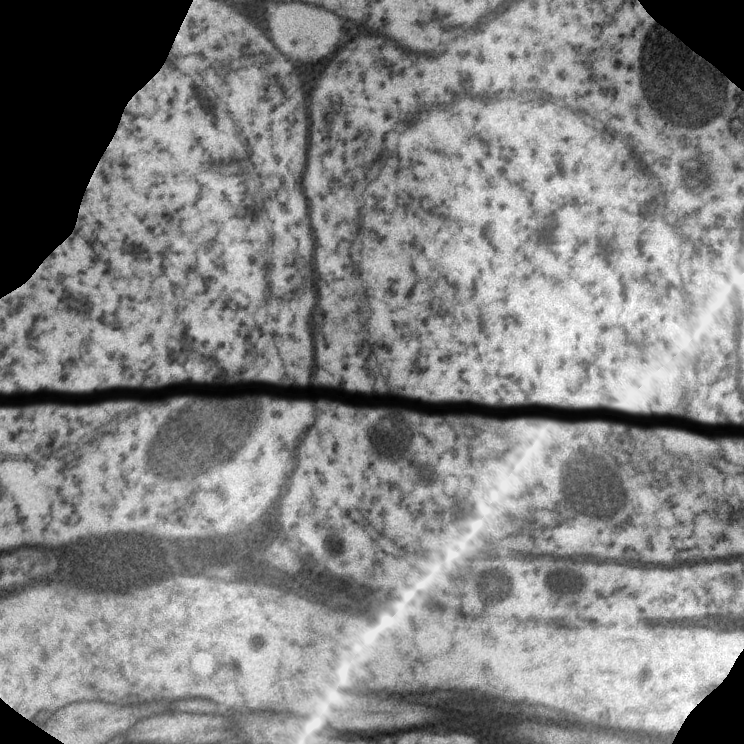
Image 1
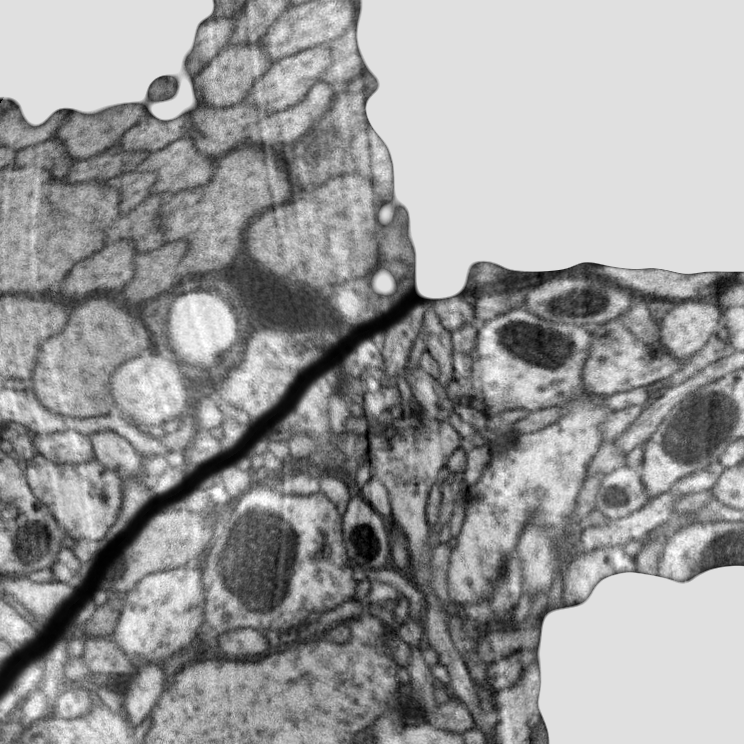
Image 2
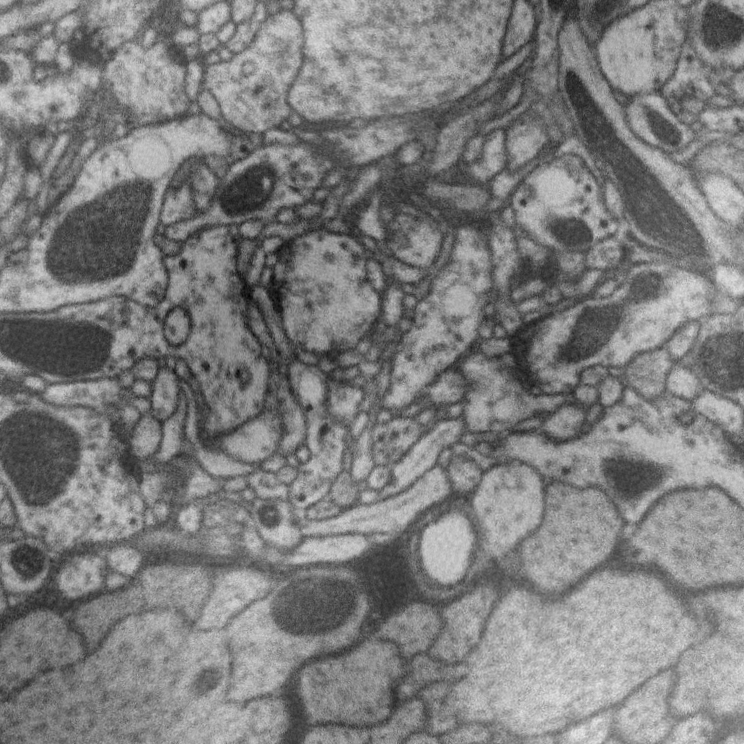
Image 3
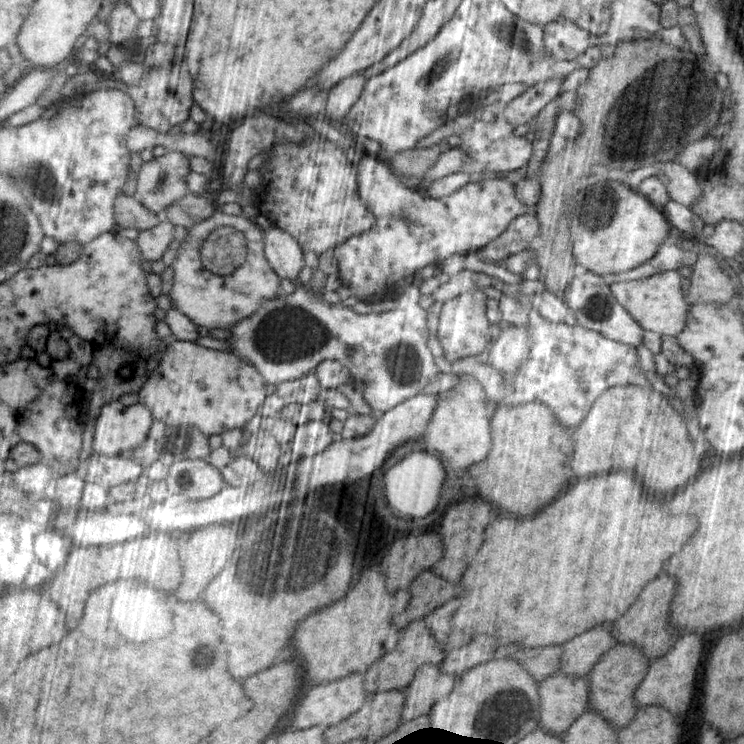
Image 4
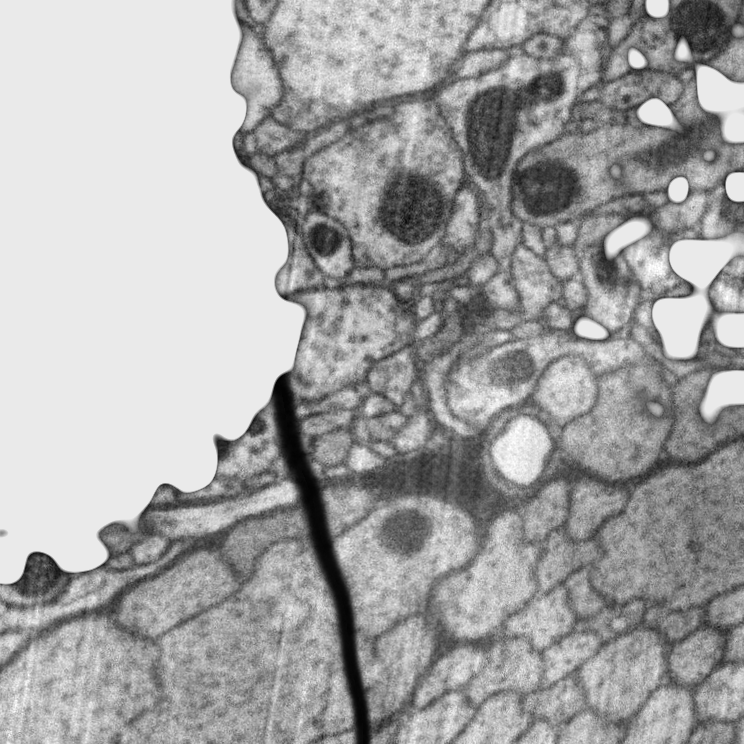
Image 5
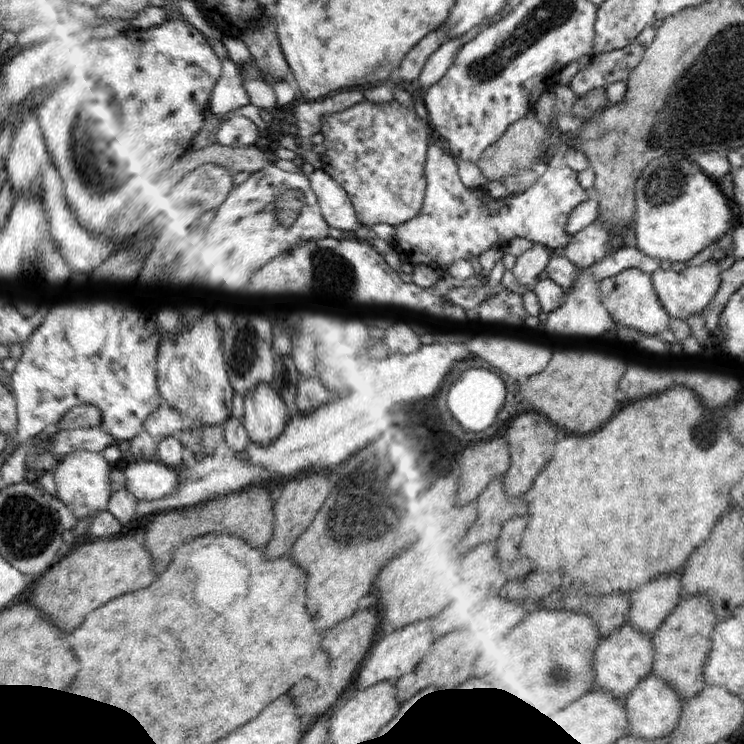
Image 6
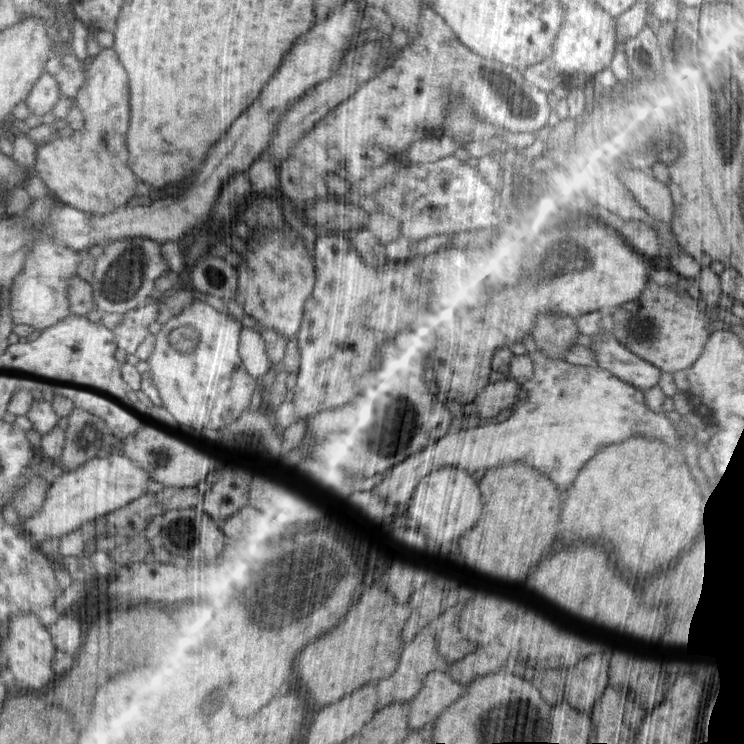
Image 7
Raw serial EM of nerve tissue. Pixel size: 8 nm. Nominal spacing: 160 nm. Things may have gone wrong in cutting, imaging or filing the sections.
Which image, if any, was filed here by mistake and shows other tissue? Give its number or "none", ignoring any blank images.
1

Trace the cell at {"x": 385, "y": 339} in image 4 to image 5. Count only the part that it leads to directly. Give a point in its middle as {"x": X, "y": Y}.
{"x": 322, "y": 340}

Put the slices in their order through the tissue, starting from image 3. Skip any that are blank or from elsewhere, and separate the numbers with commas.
3, 7, 4, 6, 5, 2

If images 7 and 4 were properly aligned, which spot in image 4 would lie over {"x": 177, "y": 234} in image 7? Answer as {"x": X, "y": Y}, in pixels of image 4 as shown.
{"x": 220, "y": 153}

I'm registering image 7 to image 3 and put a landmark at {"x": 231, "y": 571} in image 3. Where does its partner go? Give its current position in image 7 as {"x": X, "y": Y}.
{"x": 171, "y": 623}

